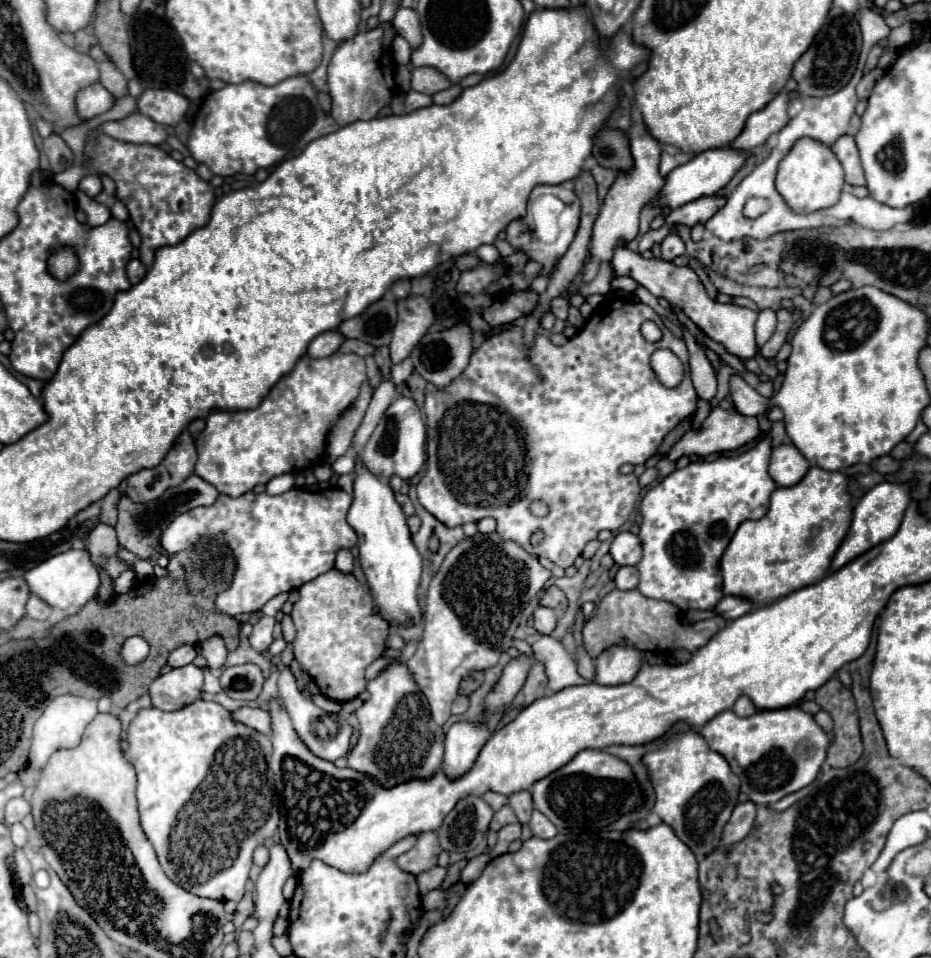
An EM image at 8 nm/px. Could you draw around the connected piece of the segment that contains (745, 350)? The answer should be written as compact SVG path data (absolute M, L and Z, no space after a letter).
M626 245L614 249L612 265L614 265L615 275L632 277L642 287L646 287L650 293L654 293L656 297L664 297L666 301L678 305L686 313L686 317L690 317L710 339L714 339L716 343L724 345L724 349L728 353L732 353L734 357L738 357L742 361L756 357L756 349L758 347L756 347L756 341L754 341L754 323L758 319L758 311L752 311L752 309L746 309L746 307L738 307L738 305L722 305L722 303L712 301L706 295L704 285L700 283L698 275L688 265L686 267L678 267L672 261L644 259L640 253L630 251Z

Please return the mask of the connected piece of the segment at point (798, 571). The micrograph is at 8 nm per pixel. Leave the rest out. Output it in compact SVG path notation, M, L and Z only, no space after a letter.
M810 467L806 477L792 487L778 487L770 495L768 513L758 521L744 521L734 533L728 549L722 555L720 569L724 577L724 593L750 599L754 605L772 603L796 589L822 581L830 569L834 551L846 537L852 523L852 497L848 491L848 475L830 473L820 467Z

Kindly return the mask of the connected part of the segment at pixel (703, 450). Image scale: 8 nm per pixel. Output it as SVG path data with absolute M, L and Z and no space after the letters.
M714 407L710 411L710 415L706 417L706 421L700 425L700 429L690 429L684 433L684 437L670 449L668 459L670 461L678 461L680 457L690 457L690 455L710 455L710 453L720 453L720 451L734 451L740 449L742 445L754 441L760 435L758 429L758 419L756 417L744 417L736 411L724 411L722 407Z

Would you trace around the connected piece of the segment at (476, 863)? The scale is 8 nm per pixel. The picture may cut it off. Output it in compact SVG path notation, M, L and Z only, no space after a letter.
M482 853L482 855L474 857L474 859L470 859L468 865L462 869L462 881L468 885L468 883L472 883L476 877L480 877L480 873L482 873L482 869L486 867L488 861L490 861L490 855L488 855L488 853Z

